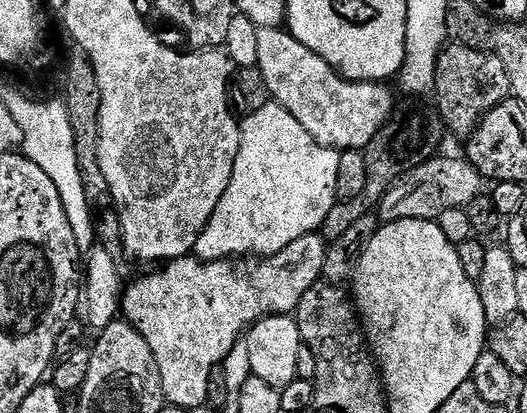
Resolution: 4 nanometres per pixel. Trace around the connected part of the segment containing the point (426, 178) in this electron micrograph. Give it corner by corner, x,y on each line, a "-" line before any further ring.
441,158
427,160
423,165
411,169
411,173
407,173
399,181
392,183
387,194
379,201
379,219
382,224
398,223
404,219
436,221
443,213
447,213
447,209
465,207
482,194
483,175
472,163
464,158

